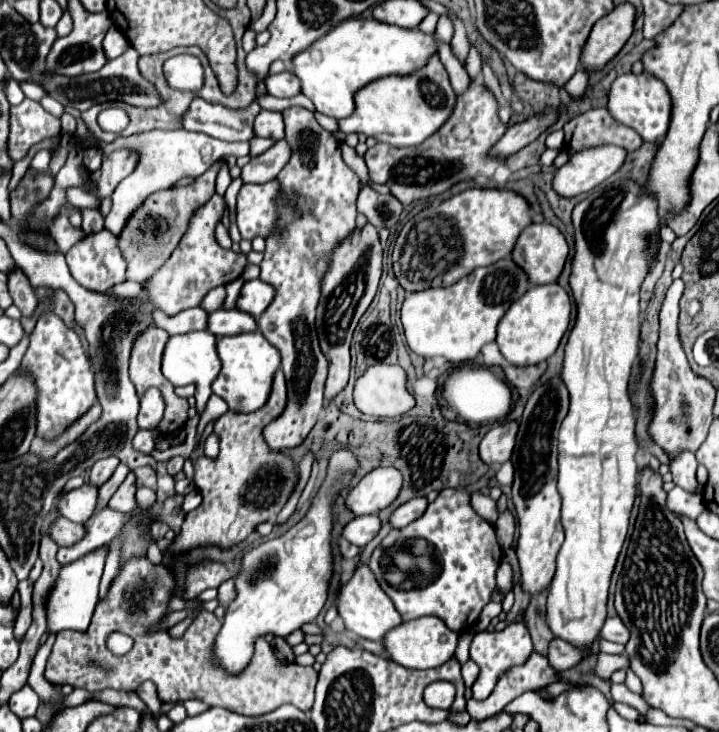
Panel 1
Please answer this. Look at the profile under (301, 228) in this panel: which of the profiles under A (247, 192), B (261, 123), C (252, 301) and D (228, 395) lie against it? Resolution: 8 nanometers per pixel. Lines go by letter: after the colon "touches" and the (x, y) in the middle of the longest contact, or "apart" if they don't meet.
A: touches (275, 207)
B: touches (284, 124)
C: touches (272, 296)
D: touches (272, 345)

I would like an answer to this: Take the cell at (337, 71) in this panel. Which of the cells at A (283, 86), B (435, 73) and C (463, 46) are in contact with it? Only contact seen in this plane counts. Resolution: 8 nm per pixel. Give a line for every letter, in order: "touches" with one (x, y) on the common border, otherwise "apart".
A: touches (297, 77)
B: touches (382, 78)
C: touches (453, 28)

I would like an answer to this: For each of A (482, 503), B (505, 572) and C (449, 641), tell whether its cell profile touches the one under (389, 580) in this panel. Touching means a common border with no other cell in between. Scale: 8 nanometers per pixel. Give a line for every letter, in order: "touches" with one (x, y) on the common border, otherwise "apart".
A: touches (478, 512)
B: touches (496, 572)
C: touches (437, 618)

